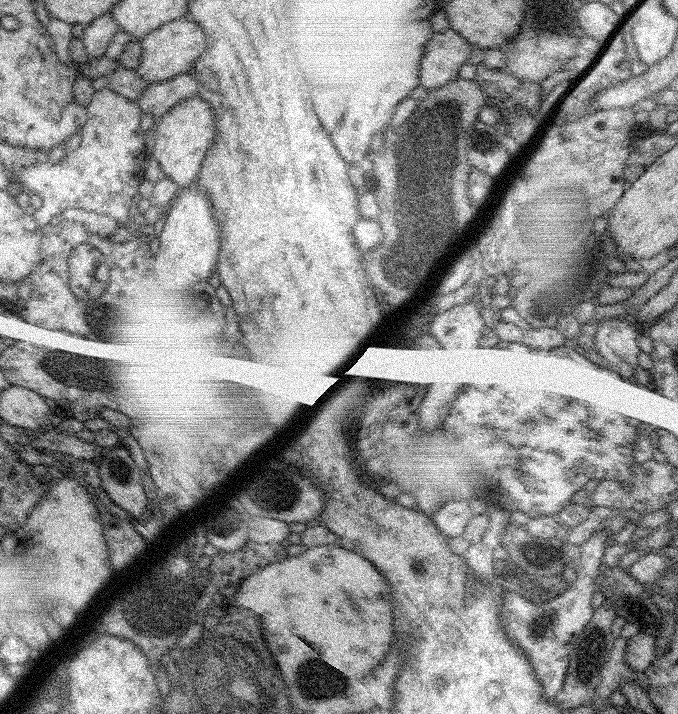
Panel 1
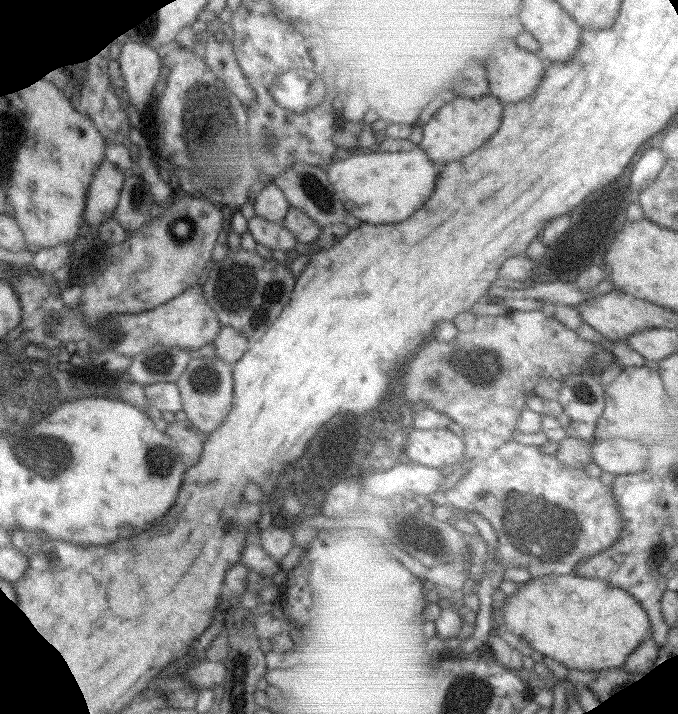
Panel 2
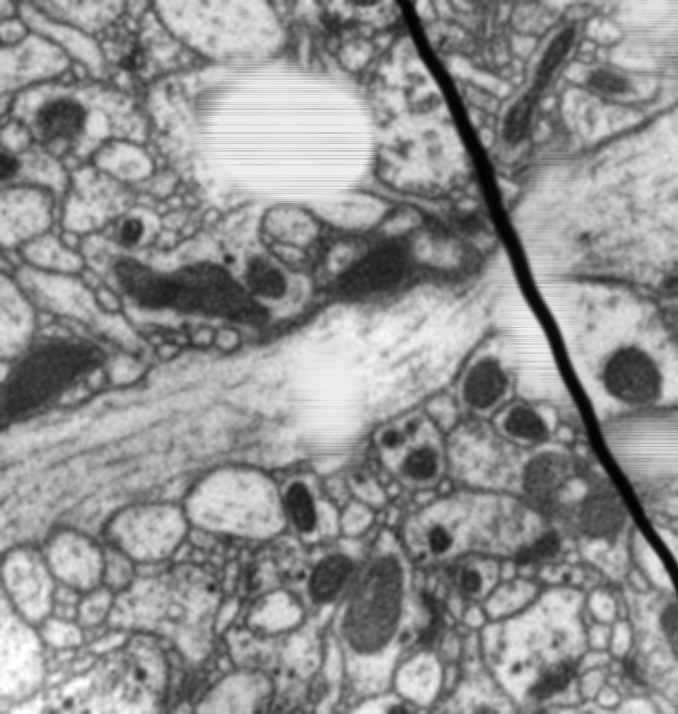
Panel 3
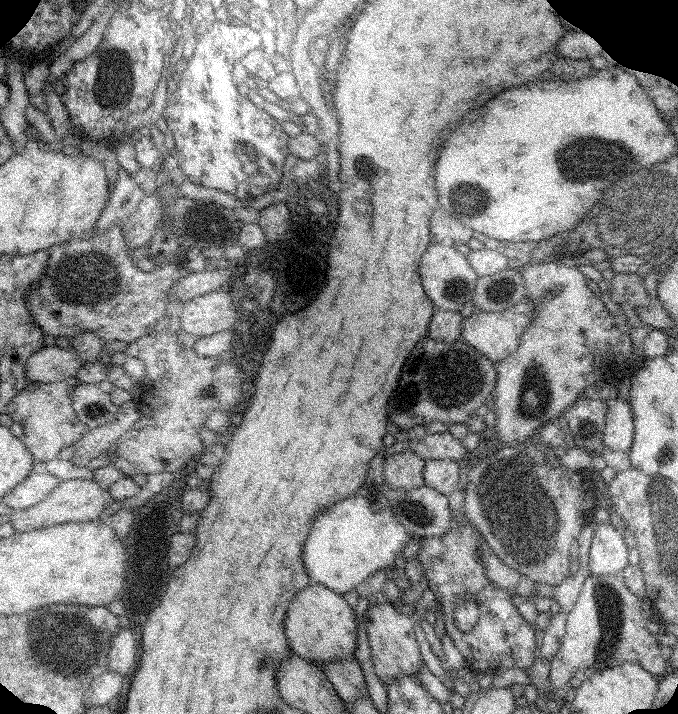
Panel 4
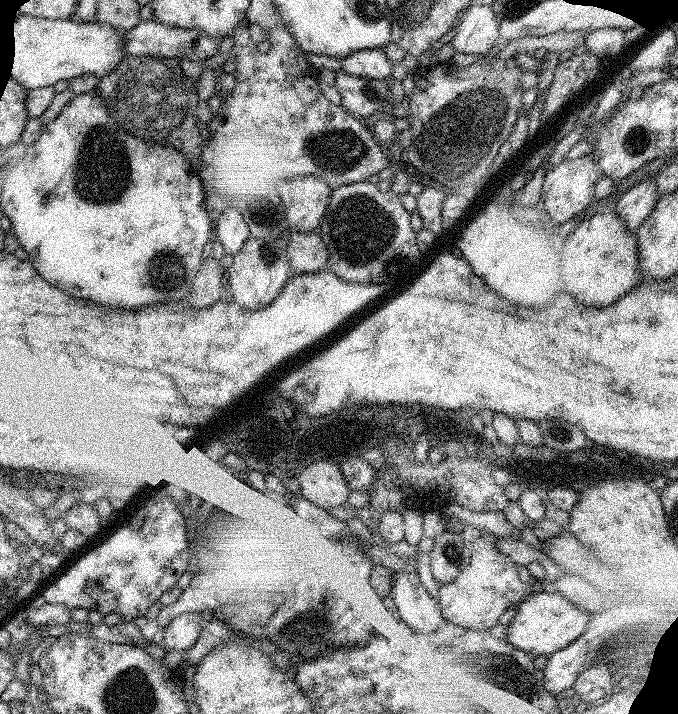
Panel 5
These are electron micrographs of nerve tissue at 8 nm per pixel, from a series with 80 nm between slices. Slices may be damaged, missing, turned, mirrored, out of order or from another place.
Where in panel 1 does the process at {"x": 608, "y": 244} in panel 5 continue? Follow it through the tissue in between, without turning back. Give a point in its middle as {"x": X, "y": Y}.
{"x": 184, "y": 135}

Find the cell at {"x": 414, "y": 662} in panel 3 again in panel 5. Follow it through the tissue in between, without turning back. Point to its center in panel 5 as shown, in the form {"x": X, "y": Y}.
{"x": 477, "y": 31}

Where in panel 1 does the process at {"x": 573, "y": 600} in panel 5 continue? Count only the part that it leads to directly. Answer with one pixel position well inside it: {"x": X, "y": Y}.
{"x": 446, "y": 50}

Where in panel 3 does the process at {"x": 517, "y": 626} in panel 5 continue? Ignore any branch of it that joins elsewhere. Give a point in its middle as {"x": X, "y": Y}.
{"x": 16, "y": 216}

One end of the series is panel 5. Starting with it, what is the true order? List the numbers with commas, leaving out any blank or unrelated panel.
5, 4, 2, 3, 1

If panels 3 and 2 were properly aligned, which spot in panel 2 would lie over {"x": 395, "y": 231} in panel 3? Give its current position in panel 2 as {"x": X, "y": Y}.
{"x": 340, "y": 480}

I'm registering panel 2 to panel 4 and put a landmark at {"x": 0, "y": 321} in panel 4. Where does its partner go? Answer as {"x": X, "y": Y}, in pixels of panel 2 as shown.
{"x": 640, "y": 520}

